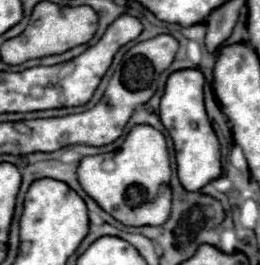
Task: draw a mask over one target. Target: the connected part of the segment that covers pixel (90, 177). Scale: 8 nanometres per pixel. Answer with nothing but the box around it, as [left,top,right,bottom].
[78,125,170,225]

